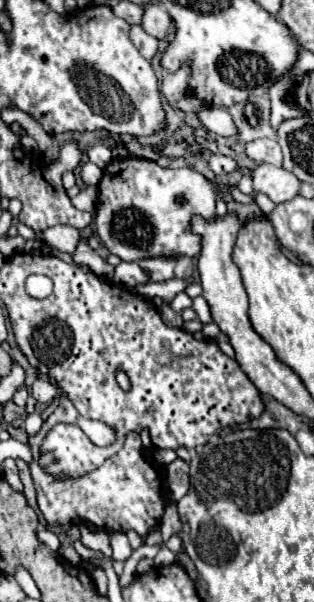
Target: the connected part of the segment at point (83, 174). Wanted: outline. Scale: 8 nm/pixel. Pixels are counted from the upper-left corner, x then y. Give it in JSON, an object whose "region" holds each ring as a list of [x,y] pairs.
{"region":[[[90,161],[82,163],[82,167],[80,167],[80,179],[82,179],[86,185],[98,185],[100,177],[102,177],[102,169],[100,169],[100,167],[96,167],[96,165],[90,163]]]}

